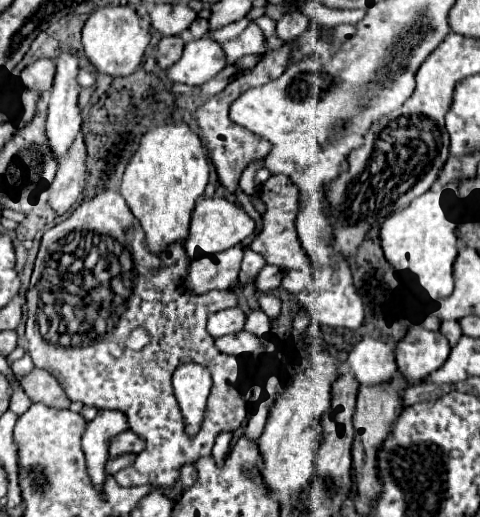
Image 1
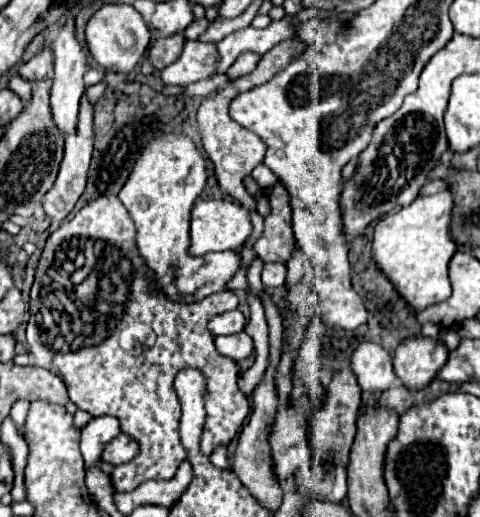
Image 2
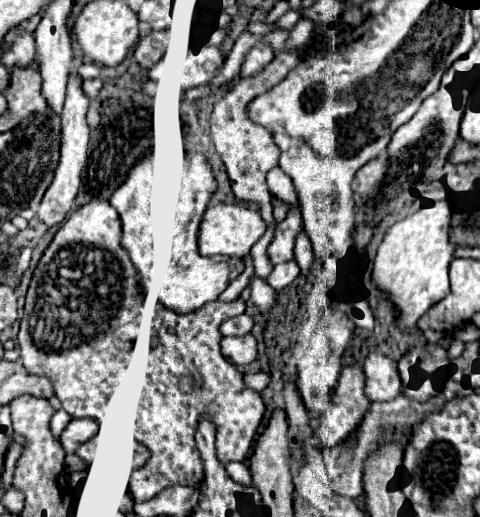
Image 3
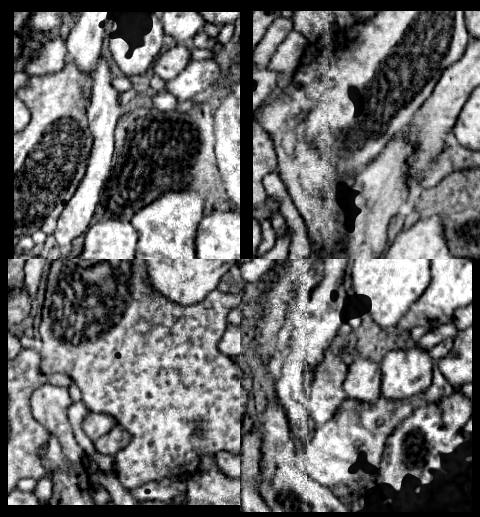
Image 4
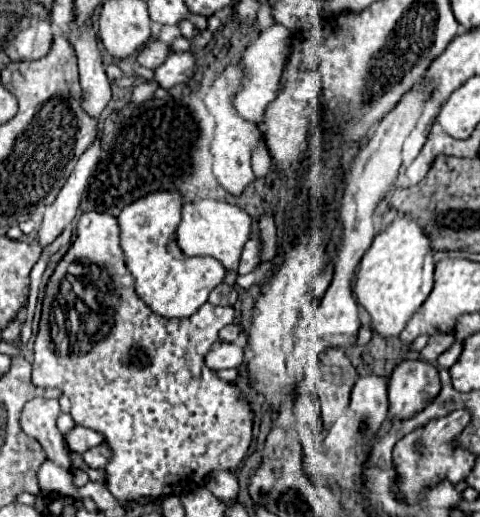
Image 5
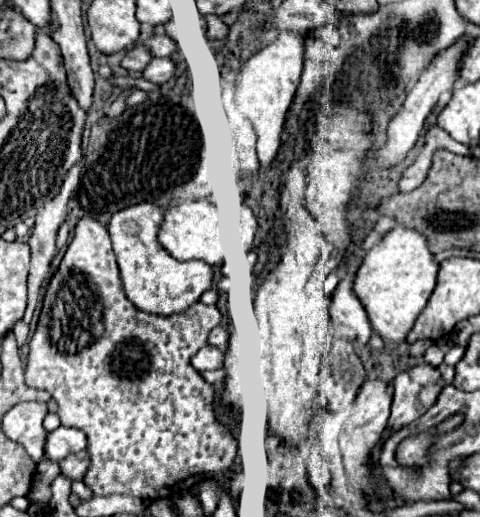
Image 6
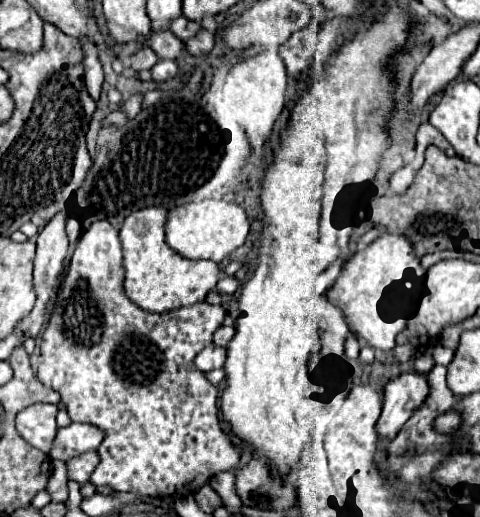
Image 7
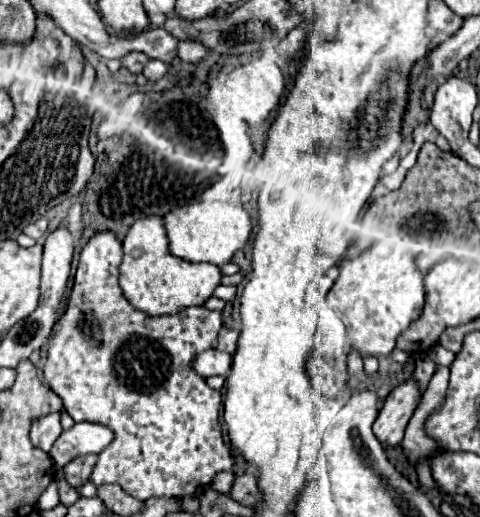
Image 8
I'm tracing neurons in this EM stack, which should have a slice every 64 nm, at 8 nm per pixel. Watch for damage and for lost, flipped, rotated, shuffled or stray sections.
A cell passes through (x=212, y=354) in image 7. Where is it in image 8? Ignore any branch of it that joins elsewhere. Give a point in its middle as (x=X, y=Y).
(x=210, y=363)

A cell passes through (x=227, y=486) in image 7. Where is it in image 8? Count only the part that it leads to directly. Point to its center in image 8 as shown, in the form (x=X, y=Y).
(x=224, y=482)

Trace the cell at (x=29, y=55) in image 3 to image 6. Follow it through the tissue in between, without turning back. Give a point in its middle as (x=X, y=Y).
(x=7, y=34)

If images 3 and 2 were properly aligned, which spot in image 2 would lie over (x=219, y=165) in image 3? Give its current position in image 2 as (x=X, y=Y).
(x=204, y=161)

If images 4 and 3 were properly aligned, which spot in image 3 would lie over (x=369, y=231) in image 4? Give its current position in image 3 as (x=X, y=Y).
(x=368, y=223)

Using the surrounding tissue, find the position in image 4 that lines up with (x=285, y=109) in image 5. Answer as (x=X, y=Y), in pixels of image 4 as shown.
(x=297, y=120)

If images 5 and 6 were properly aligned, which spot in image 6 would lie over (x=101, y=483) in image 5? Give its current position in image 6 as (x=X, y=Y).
(x=87, y=485)

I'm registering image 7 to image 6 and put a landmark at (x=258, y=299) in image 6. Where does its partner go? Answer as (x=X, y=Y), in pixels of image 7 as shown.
(x=248, y=301)

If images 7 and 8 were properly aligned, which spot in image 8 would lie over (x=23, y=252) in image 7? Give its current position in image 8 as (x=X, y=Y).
(x=27, y=254)

